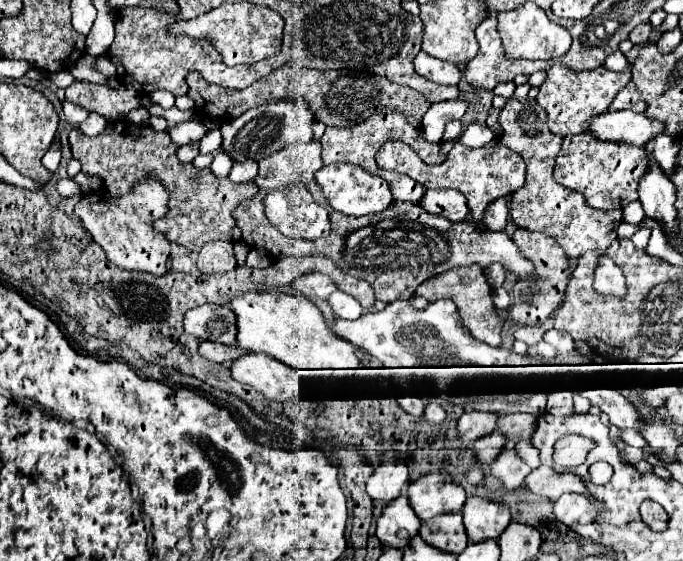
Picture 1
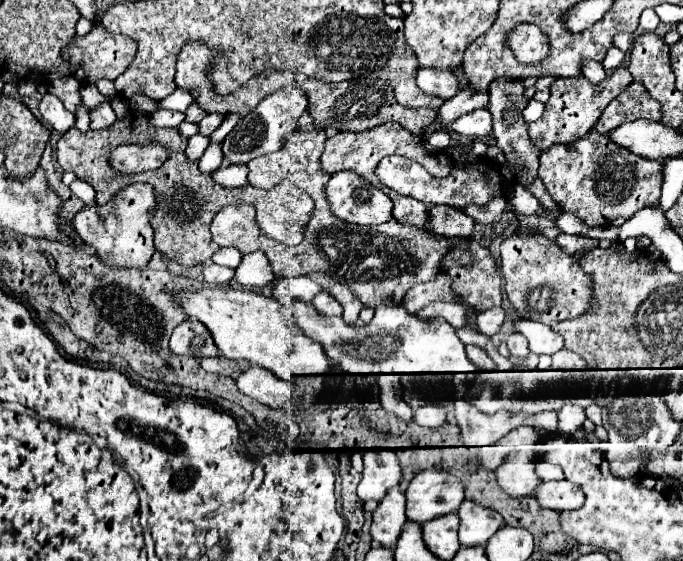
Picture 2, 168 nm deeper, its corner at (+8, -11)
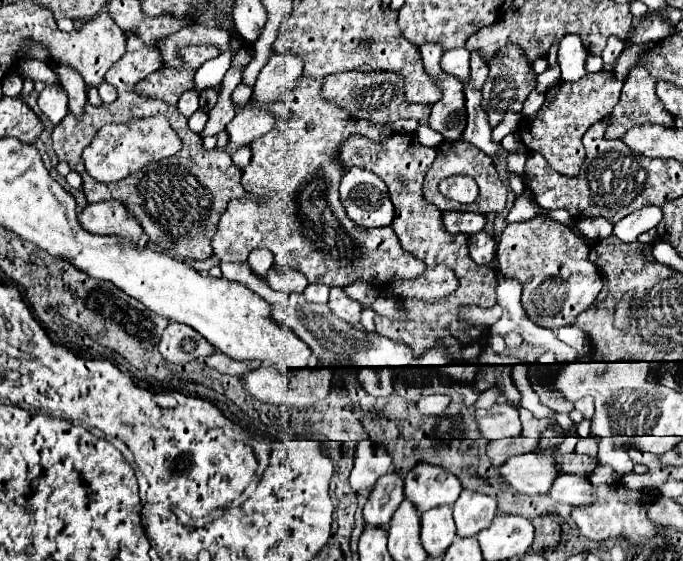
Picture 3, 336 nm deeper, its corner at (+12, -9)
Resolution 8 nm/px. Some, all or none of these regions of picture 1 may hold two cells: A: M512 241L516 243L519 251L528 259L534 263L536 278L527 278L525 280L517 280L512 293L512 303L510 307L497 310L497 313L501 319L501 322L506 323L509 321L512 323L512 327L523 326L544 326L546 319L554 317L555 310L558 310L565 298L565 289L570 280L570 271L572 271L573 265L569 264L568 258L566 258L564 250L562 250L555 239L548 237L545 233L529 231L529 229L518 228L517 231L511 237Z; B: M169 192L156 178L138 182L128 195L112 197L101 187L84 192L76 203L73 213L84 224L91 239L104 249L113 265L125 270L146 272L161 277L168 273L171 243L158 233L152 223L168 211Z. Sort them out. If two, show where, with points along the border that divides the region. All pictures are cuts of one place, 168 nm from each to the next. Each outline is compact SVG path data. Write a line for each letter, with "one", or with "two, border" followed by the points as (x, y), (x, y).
A: one
B: one

